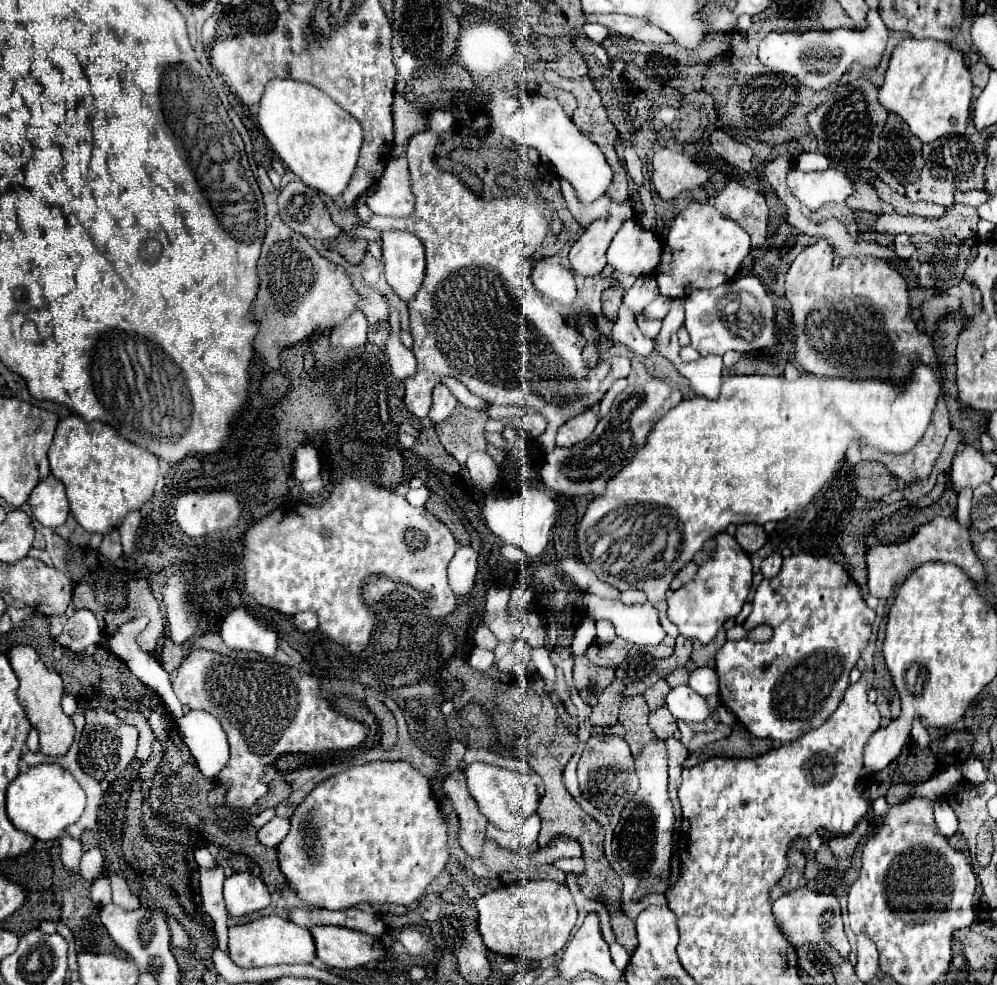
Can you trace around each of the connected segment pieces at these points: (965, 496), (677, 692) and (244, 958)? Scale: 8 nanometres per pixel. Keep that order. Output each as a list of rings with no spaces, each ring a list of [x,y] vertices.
[[[966,488],[958,494],[958,518],[970,526],[970,508],[972,508],[972,488]]]
[[[690,686],[672,688],[670,694],[666,696],[666,706],[670,708],[676,720],[684,722],[704,722],[712,714],[706,704],[706,698],[690,690]]]
[[[262,916],[258,920],[228,928],[228,956],[240,968],[274,964],[310,964],[316,958],[316,946],[308,928],[296,926],[280,916]]]

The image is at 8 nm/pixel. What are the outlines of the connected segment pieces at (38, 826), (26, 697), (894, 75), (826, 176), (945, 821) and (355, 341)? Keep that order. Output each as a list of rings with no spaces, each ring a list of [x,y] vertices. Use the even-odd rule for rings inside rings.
[[[40,764],[28,768],[12,780],[6,790],[6,812],[18,830],[34,836],[36,840],[54,840],[82,816],[84,798],[82,788],[64,768],[58,764]]]
[[[16,646],[10,650],[10,664],[20,680],[18,700],[26,712],[26,718],[40,734],[40,752],[46,756],[64,756],[74,740],[74,722],[62,712],[62,678],[50,672],[32,646]]]
[[[900,40],[892,52],[884,84],[878,90],[878,102],[888,112],[898,114],[910,132],[926,144],[942,136],[964,134],[972,102],[972,80],[964,54],[934,40]]]
[[[792,168],[788,172],[788,186],[792,194],[810,210],[818,210],[828,202],[846,202],[852,194],[852,182],[844,172],[834,168],[818,172],[802,172]]]
[[[936,800],[934,802],[934,814],[936,814],[936,824],[938,824],[938,830],[950,838],[958,832],[958,820],[956,820],[956,814],[954,810],[944,802],[944,800]]]
[[[356,310],[354,314],[350,314],[350,318],[346,318],[346,322],[342,322],[342,326],[336,326],[332,330],[330,336],[330,344],[334,348],[358,348],[366,342],[366,330],[368,330],[368,320],[366,314]]]

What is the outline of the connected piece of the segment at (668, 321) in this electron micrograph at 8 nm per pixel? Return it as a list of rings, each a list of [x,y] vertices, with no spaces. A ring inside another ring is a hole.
[[[672,300],[672,308],[662,320],[662,332],[657,337],[659,344],[668,345],[672,332],[676,332],[684,324],[684,300]]]

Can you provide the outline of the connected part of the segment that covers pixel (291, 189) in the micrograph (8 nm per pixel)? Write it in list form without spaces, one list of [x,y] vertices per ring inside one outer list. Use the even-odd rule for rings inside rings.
[[[300,180],[290,182],[278,196],[278,208],[282,220],[298,234],[314,240],[336,238],[342,228],[338,228],[318,190],[302,184]]]

